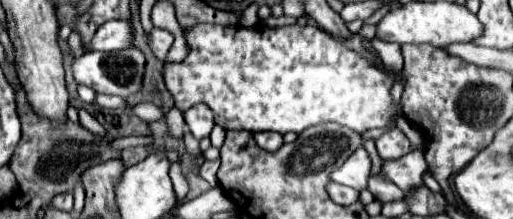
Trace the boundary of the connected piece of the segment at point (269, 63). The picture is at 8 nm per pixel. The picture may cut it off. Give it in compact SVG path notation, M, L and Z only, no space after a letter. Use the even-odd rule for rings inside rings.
M195 25L195 29L191 29L191 33L185 33L185 39L191 47L191 53L185 57L185 61L181 63L169 63L165 65L165 85L169 89L169 93L173 95L175 99L175 105L181 109L181 111L187 111L191 109L193 105L197 103L205 103L213 113L215 113L215 125L223 127L225 131L231 131L231 129L245 129L245 131L277 131L277 133L287 133L287 131L293 131L293 133L301 133L305 131L307 127L313 127L313 125L319 125L319 123L339 123L343 127L349 127L351 131L355 133L363 133L363 131L369 131L369 129L383 129L387 125L391 125L393 117L395 115L403 115L403 109L401 109L401 101L395 103L393 101L393 95L391 95L391 87L393 83L397 81L397 77L401 77L401 81L405 83L405 75L403 71L401 73L391 73L387 71L381 63L377 63L375 59L369 59L369 57L363 57L359 53L355 53L353 49L349 49L343 41L331 37L331 33L323 31L321 27L317 25L305 25L305 27L299 27L299 25L289 25L289 27L277 27L277 29L269 29L265 25L259 25L255 29L245 29L245 27L239 27L239 25L229 25L229 27L219 27L219 25Z

